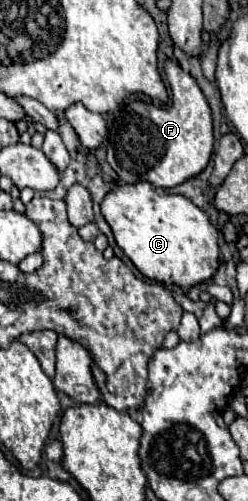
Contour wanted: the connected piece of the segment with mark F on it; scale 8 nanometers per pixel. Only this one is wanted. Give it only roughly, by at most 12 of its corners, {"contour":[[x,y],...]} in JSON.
{"contour":[[166,61],[168,105],[132,101],[110,129],[122,183],[172,189],[213,154],[198,83]]}

